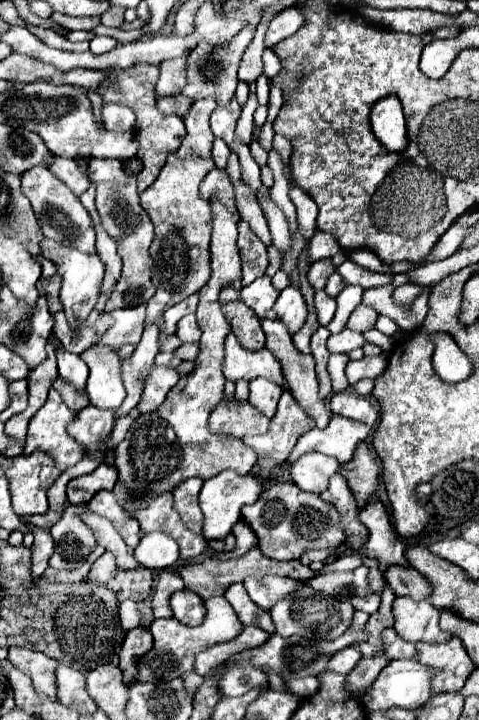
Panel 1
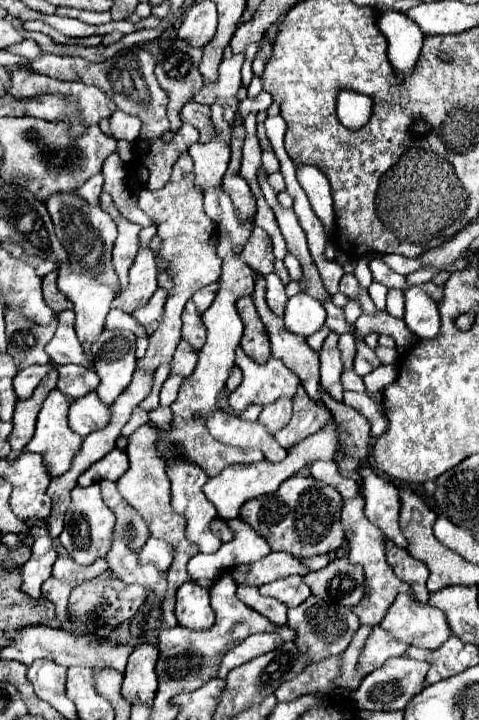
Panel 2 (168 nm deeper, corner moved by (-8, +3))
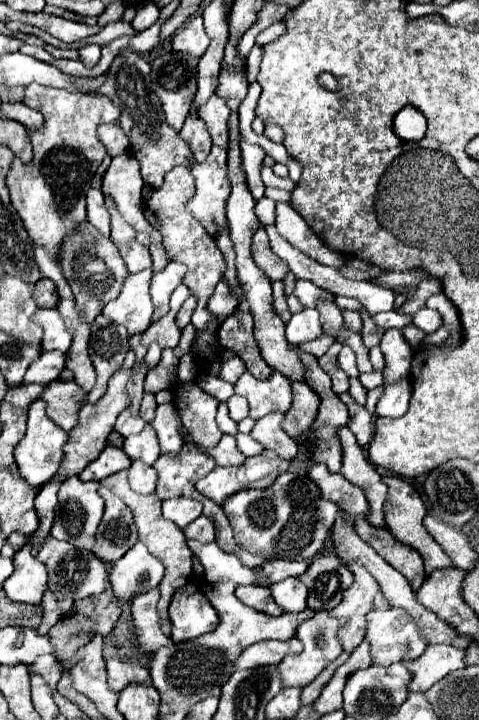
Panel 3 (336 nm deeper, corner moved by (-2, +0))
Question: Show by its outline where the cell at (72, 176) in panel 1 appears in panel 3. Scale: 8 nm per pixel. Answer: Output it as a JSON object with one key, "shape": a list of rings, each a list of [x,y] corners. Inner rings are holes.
{"shape":[[[90,187],[88,195],[86,195],[86,213],[88,213],[88,221],[102,233],[102,235],[110,235],[110,221],[108,221],[108,211],[104,207],[104,197],[102,191],[96,187]]]}

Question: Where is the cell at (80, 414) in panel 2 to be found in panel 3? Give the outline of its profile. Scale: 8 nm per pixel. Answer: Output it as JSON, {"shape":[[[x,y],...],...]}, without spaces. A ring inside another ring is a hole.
{"shape":[[[52,381],[46,391],[42,393],[42,399],[48,405],[48,417],[60,425],[64,431],[72,431],[78,425],[78,411],[84,405],[84,401],[78,399],[80,385],[74,381]]]}

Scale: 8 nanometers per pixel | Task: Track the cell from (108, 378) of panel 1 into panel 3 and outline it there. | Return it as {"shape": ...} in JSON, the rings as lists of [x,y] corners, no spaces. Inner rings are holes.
{"shape":[[[98,315],[92,325],[90,337],[90,359],[96,369],[96,385],[88,393],[88,403],[96,403],[106,393],[108,379],[122,367],[126,353],[130,351],[130,335],[124,325],[108,321]]]}

